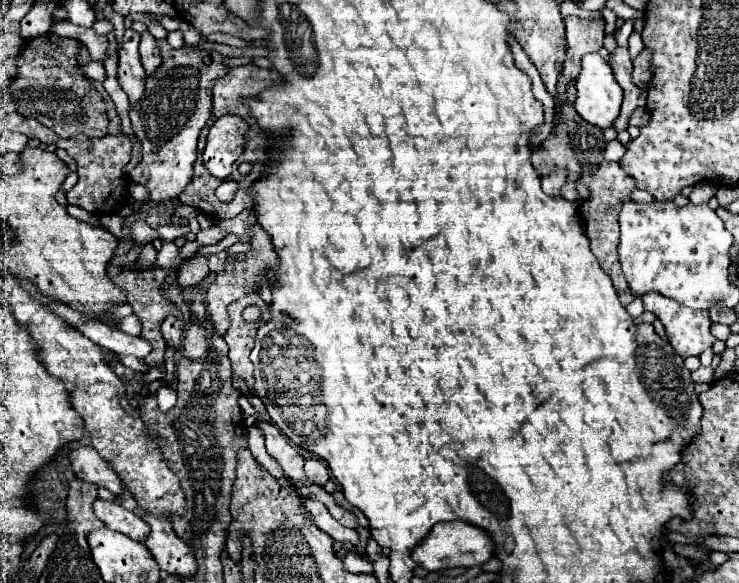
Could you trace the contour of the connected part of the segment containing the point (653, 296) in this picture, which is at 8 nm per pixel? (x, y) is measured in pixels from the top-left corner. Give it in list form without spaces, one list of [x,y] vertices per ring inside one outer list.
[[[646,293],[644,297],[644,307],[646,311],[654,313],[662,323],[664,323],[664,329],[666,329],[666,337],[670,341],[670,345],[676,349],[676,353],[680,357],[688,357],[688,355],[700,355],[704,349],[710,349],[716,341],[716,337],[710,333],[710,319],[708,319],[708,313],[704,311],[694,311],[694,309],[688,309],[668,297],[660,297],[660,293]]]

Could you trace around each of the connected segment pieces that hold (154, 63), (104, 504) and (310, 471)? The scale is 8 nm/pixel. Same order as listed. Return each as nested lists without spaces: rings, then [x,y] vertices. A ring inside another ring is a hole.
[[[142,33],[142,41],[140,41],[140,59],[142,59],[142,65],[144,65],[144,69],[146,69],[148,75],[156,73],[156,69],[158,69],[160,63],[162,63],[160,49],[158,49],[156,39],[152,37],[152,33]]]
[[[94,501],[94,515],[106,523],[108,529],[118,531],[134,541],[146,541],[148,533],[150,533],[150,525],[138,517],[132,511],[126,511],[122,505],[114,503],[114,501]]]
[[[312,457],[310,463],[304,463],[304,471],[306,471],[308,481],[312,481],[312,483],[316,483],[316,485],[322,485],[322,487],[324,487],[326,481],[330,479],[328,469],[326,469],[324,463],[322,463],[320,459],[316,459],[316,457]]]

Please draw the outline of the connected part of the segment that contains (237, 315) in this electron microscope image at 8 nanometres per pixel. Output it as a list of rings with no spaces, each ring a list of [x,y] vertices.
[[[250,293],[242,301],[234,301],[230,305],[230,315],[232,315],[232,325],[228,327],[228,333],[224,341],[228,343],[230,349],[230,361],[232,361],[232,371],[234,375],[242,377],[248,387],[254,387],[254,377],[252,377],[252,361],[250,361],[250,351],[254,347],[254,335],[256,335],[256,323],[248,323],[242,319],[242,311],[248,305],[256,305],[262,310],[265,303],[256,293]]]

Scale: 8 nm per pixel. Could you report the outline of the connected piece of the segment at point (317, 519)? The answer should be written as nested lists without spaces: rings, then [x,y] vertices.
[[[302,501],[302,507],[306,509],[306,515],[308,519],[318,525],[324,533],[328,533],[332,539],[344,543],[344,541],[350,541],[350,543],[358,543],[358,533],[354,529],[348,529],[348,527],[342,527],[330,513],[328,509],[320,503],[320,501]]]

